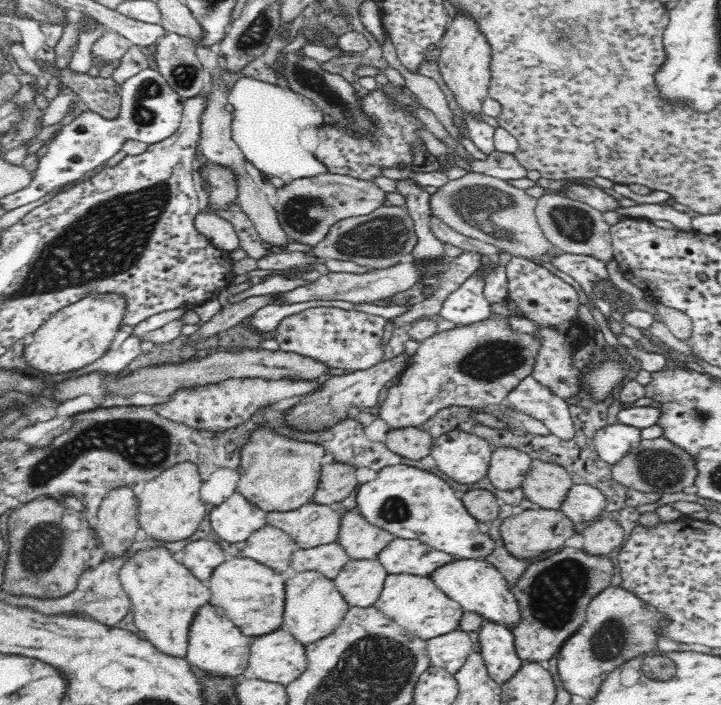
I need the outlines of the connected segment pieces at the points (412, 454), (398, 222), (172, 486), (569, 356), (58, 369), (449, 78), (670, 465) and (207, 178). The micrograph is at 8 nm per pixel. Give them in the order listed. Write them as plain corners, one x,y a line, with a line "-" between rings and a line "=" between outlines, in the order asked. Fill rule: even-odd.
407,426
404,429
389,431
384,444
398,456
410,460
422,460
424,456
430,455
433,439
428,432
=
382,205
376,208
374,212
366,216
352,216
336,222
330,227
328,234
316,246
309,250
309,254
324,262
336,258
336,260
351,260
360,266
367,266
375,269
385,269
389,266
398,264
406,254
411,254
417,242
415,228
412,217
405,206
=
192,463
172,466
160,472
160,476
145,482
142,492
137,497
139,528
158,542
178,542
190,538
194,531
198,530
208,509
201,497
201,484
198,467
=
516,255
507,263
506,274
508,279
506,300
512,300
520,311
520,316
540,326
540,330
534,333
534,337
540,339
542,346
538,349
536,364
534,364
531,374
532,378
560,398
585,396
582,379
583,372
587,368
578,370
573,366
575,352
589,338
578,317
578,307
581,305
578,292
540,262
530,261
=
114,293
91,295
71,306
66,306
50,317
47,322
44,322
44,325
32,335
33,340
24,349
24,361
38,374
50,376
81,370
93,364
108,350
108,346
115,339
117,331
122,326
126,312
128,312
126,311
126,299
=
456,10
456,16
448,20
448,26
437,46
440,48
439,71
458,106
465,114
482,118
482,102
489,98
491,80
491,48
486,37
480,32
475,20
=
663,437
654,440
641,440
641,444
633,448
624,458
612,465
612,476
624,487
642,492
674,494
694,484
697,468
683,448
666,441
=
208,162
199,173
203,179
202,185
208,193
209,201
206,212
213,213
215,209
236,209
234,200
237,198
237,182
229,168

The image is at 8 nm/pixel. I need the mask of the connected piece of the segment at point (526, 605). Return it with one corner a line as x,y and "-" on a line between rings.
562,546
536,558
526,569
520,581
508,586
522,613
522,620
510,630
514,633
517,655
523,661
539,663
557,657
564,642
584,624
590,601
610,586
614,565
608,556
594,556
582,549

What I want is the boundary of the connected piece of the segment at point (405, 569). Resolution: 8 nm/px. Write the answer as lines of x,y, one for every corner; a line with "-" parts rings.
398,537
384,546
377,556
388,574
422,577
430,577
440,566
454,562
454,558
454,555
436,550
418,540

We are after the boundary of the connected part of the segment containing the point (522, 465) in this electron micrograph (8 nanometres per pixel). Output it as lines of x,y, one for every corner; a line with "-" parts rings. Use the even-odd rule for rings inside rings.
510,447
494,448
487,477
500,490
514,490
524,482
532,461
521,450

